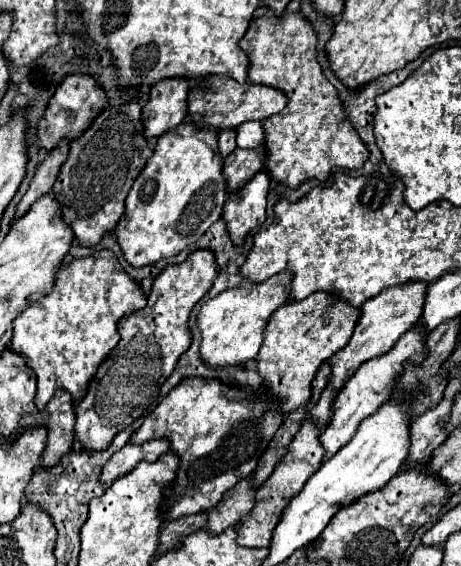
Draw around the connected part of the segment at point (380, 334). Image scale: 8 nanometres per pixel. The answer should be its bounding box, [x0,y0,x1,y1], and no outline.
[309,282,429,432]

